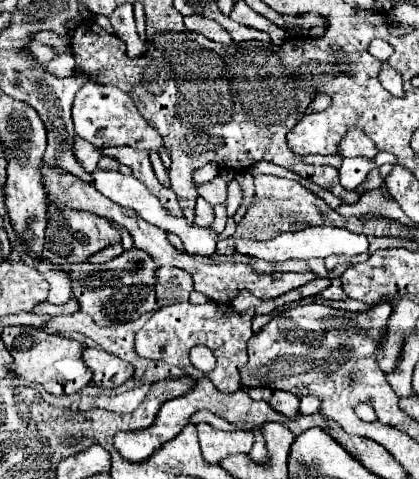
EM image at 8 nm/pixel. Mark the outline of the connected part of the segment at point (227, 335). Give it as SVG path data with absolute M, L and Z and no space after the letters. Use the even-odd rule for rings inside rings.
M190 302L184 304L170 304L164 308L154 310L152 318L144 324L144 328L136 334L136 352L142 358L164 362L182 368L192 378L208 378L220 392L230 394L240 390L238 384L238 370L246 364L246 342L253 336L251 328L254 312L236 312L230 304L216 304L206 302L200 306L194 306ZM194 344L202 344L212 350L216 356L216 368L212 372L198 372L190 360L188 352Z

